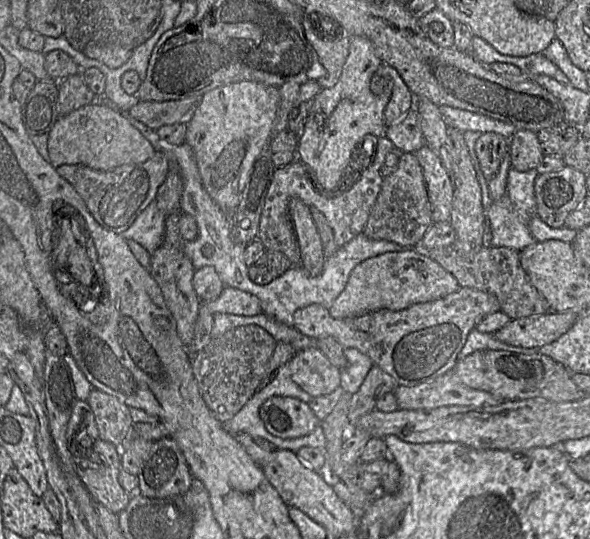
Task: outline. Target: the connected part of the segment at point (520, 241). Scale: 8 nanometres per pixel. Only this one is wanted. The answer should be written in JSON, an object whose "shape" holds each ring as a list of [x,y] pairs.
{"shape":[[[509,169],[505,196],[492,202],[486,210],[486,218],[492,232],[492,247],[507,247],[520,252],[535,242],[529,229],[529,223],[536,215],[534,185],[538,175],[536,169],[525,172]]]}

